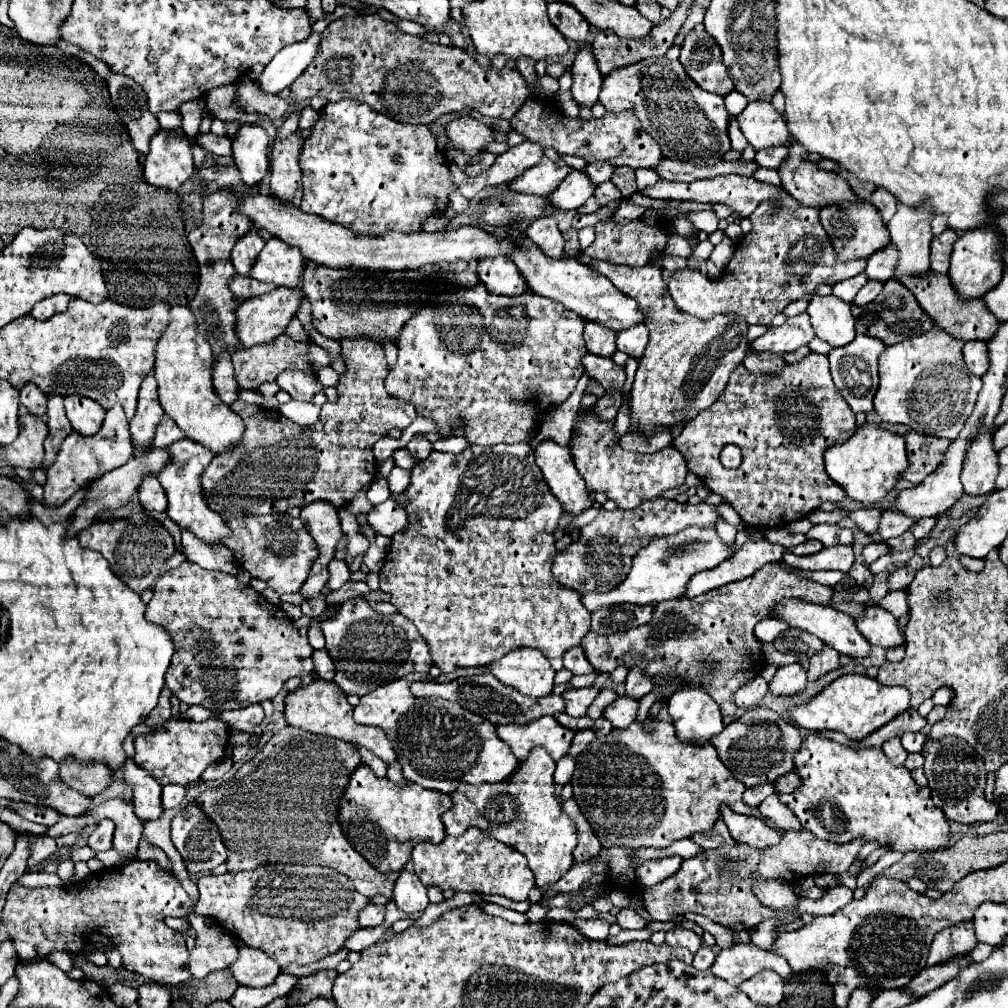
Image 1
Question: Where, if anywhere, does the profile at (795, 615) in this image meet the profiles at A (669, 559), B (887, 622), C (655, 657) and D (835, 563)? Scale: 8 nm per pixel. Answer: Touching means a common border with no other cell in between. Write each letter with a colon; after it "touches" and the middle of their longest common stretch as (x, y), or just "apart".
A: apart
B: touches (861, 634)
C: touches (800, 599)
D: apart

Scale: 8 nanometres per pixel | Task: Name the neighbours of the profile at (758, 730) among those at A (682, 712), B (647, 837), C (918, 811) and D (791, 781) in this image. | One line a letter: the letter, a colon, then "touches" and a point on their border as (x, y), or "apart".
A: touches (717, 734)
B: touches (725, 765)
C: touches (795, 752)
D: touches (783, 775)

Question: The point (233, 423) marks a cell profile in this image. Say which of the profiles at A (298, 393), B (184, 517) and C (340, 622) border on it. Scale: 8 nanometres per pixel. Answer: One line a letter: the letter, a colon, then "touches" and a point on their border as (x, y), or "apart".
A: apart
B: touches (201, 444)
C: apart

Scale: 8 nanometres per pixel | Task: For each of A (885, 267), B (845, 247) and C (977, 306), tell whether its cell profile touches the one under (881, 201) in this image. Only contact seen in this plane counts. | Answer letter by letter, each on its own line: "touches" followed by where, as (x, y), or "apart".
A: apart
B: touches (877, 211)
C: apart

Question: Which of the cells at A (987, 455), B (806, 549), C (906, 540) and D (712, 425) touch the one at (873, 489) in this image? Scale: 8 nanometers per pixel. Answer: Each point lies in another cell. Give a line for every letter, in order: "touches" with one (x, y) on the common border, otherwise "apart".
A: apart
B: apart
C: apart
D: touches (825, 468)

